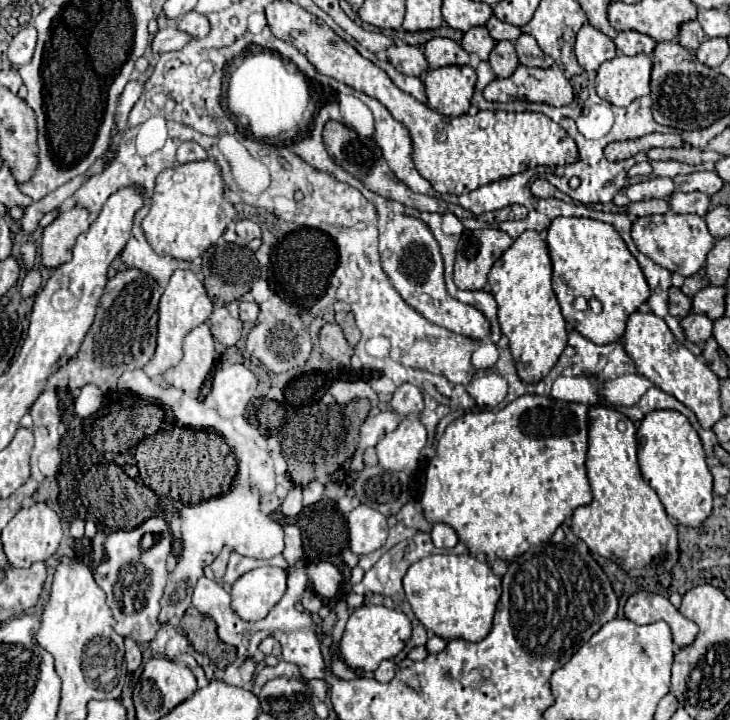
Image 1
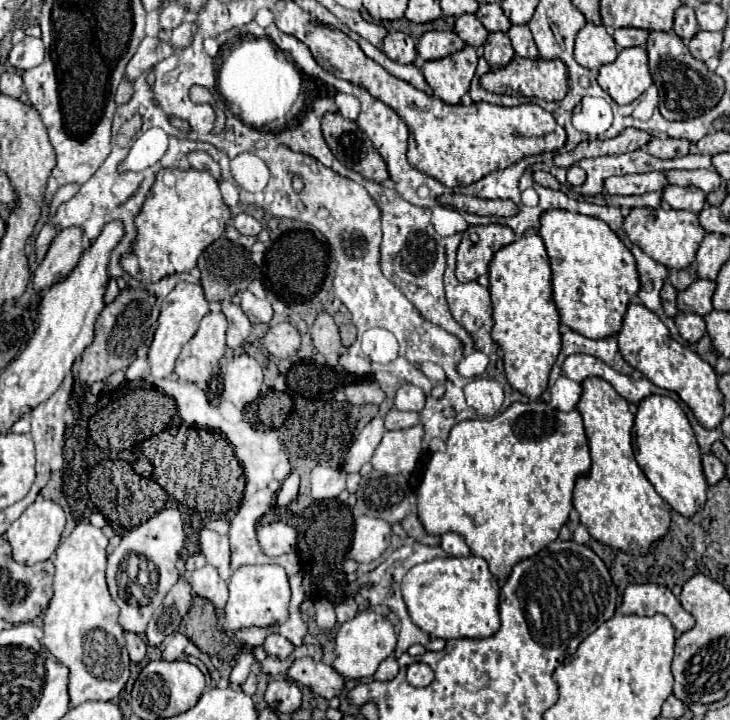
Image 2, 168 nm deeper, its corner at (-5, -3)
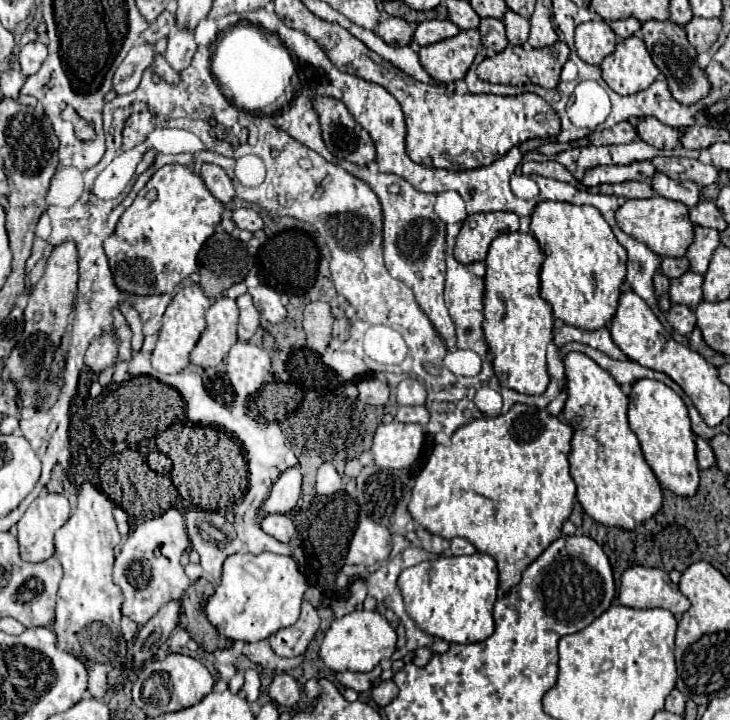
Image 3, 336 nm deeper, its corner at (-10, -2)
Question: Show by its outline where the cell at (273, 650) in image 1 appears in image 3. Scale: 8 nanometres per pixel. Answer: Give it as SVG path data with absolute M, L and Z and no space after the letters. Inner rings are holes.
M304 601L300 619L294 625L284 627L276 631L274 635L270 635L268 641L280 657L298 657L306 651L308 643L318 631L318 625L320 625L320 619L318 619L316 609L308 601Z

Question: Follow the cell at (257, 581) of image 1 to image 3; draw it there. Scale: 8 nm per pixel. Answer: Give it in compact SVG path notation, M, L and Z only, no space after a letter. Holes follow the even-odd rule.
M234 553L224 561L222 577L214 595L208 597L204 611L216 631L232 641L256 643L268 639L278 629L294 625L300 615L306 581L298 565L288 555L276 553Z

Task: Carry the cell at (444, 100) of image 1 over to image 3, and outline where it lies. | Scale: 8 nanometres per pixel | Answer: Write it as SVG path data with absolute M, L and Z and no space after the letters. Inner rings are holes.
M474 29L474 31L460 31L450 39L442 39L438 43L420 47L418 55L422 67L432 79L450 85L456 79L464 79L478 49L480 49L480 35Z

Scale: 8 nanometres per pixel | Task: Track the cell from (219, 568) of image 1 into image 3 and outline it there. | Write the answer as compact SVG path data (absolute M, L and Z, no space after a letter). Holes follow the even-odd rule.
M190 509L184 519L192 549L198 551L206 577L214 581L220 579L224 559L232 553L244 551L246 545L238 539L234 525L220 513Z

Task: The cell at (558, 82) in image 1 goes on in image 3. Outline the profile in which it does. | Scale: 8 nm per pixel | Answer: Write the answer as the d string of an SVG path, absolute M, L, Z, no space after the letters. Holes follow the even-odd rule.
M558 41L550 47L540 47L540 49L508 45L506 51L492 55L492 57L486 57L476 67L476 75L482 81L490 81L490 83L504 83L504 85L518 85L518 87L528 85L528 83L538 83L546 89L554 89L558 85L560 71L562 71L562 65L566 59L568 59L568 45L562 41Z

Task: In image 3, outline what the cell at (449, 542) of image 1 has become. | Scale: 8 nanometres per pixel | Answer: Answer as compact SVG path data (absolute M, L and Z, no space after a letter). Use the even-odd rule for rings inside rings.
M456 537L452 541L450 549L452 549L452 555L474 555L476 553L476 547L470 541L462 539L462 537Z

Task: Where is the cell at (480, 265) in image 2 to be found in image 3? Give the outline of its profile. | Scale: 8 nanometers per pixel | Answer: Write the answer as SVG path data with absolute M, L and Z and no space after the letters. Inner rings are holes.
M510 211L470 215L462 223L462 229L456 237L454 255L464 265L472 261L484 261L492 239L510 231L518 231L518 215ZM472 221L475 227L470 226Z

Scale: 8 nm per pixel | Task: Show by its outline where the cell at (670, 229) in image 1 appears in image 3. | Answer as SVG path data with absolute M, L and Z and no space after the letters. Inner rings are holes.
M658 195L650 199L626 199L626 203L616 211L616 223L626 235L642 241L660 257L684 257L694 239L694 227L688 219L688 207Z

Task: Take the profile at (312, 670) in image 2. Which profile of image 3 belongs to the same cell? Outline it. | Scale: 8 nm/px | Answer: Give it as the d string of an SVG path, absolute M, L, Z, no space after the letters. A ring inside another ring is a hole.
M346 671L346 673L338 673L338 681L344 685L344 687L350 687L354 691L368 691L372 689L374 685L374 673L352 673L352 671Z

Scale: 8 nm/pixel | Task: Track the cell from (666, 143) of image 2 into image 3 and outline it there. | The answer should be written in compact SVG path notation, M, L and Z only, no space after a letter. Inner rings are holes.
M640 117L640 121L636 123L636 131L642 141L658 149L674 149L676 145L680 145L680 131L660 123L654 117Z

